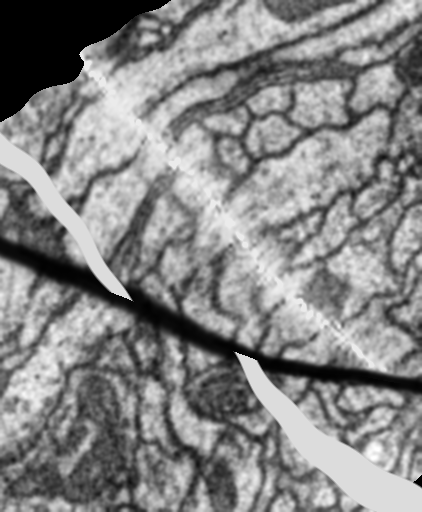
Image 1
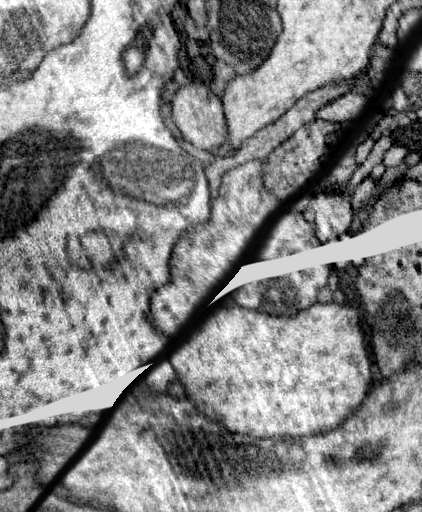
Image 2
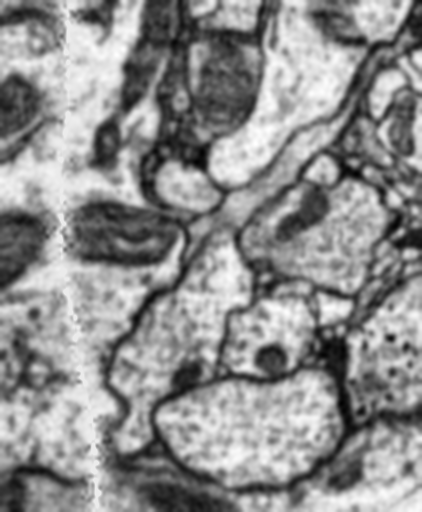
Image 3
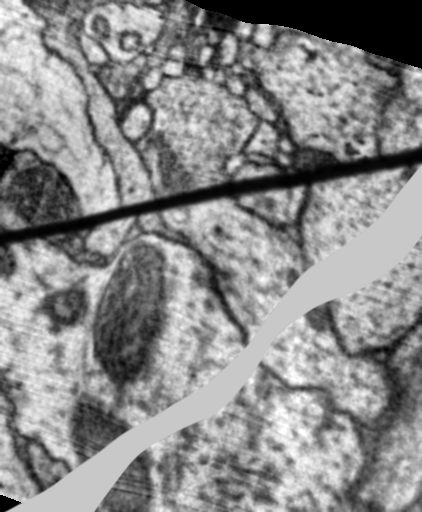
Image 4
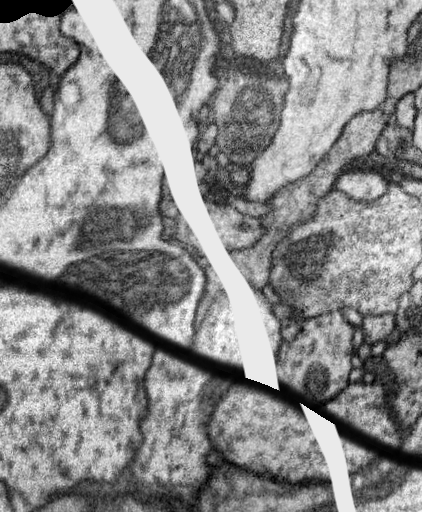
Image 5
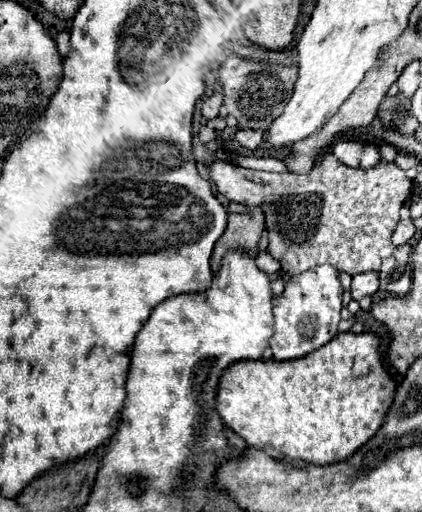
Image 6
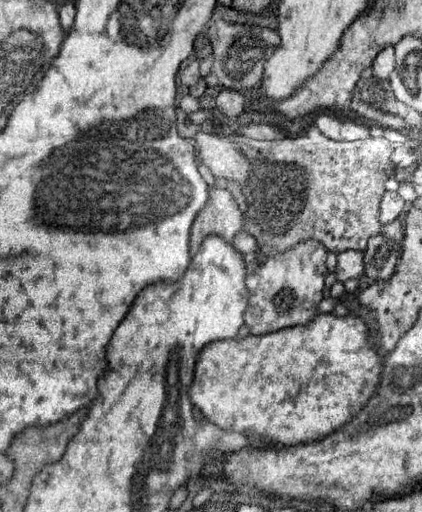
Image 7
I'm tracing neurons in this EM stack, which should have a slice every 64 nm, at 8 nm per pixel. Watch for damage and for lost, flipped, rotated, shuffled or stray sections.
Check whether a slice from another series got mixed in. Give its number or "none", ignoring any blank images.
1

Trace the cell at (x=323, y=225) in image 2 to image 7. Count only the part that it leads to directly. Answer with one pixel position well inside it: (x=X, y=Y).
(x=351, y=263)

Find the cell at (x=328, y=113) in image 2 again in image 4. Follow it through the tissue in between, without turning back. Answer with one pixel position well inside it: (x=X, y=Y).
(x=134, y=124)

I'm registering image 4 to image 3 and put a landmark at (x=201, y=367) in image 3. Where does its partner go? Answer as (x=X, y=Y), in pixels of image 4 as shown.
(x=286, y=260)

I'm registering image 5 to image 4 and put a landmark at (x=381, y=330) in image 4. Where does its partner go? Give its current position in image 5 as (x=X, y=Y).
(x=230, y=442)

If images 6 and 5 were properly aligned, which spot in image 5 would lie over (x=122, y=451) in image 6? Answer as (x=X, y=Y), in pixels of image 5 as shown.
(x=132, y=483)

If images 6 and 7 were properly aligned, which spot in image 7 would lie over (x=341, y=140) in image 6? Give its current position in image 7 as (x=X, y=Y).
(x=324, y=111)

